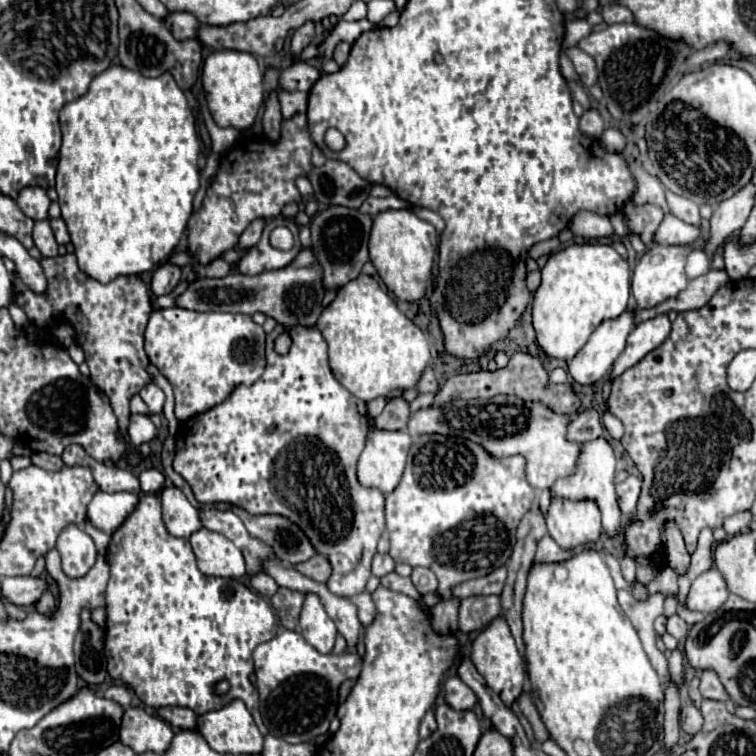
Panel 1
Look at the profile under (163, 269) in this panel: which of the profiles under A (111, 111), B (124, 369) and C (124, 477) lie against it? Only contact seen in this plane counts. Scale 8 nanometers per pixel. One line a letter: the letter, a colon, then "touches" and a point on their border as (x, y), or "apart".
A: touches (158, 265)
B: touches (149, 289)
C: apart

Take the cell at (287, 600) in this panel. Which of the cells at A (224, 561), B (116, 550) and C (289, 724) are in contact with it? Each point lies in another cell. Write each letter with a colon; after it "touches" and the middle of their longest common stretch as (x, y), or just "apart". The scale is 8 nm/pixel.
A: apart
B: touches (275, 613)
C: touches (289, 629)

